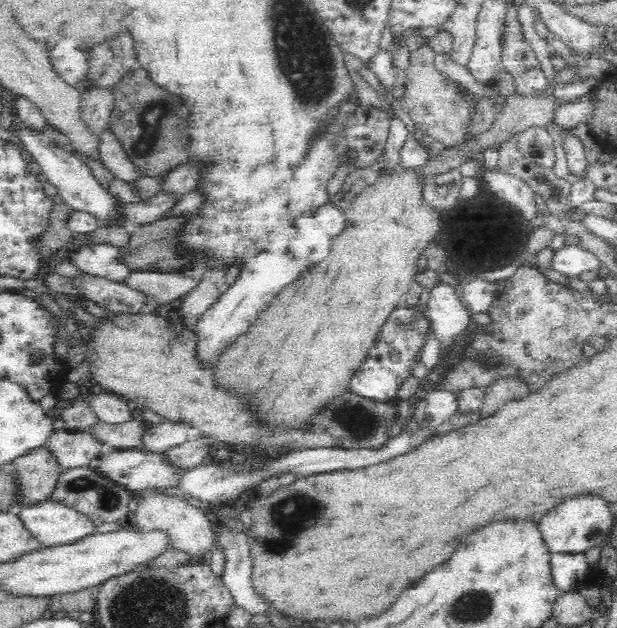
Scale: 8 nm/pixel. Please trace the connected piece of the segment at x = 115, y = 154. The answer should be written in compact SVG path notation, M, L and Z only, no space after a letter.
M107 127L99 136L101 152L101 163L103 166L120 180L128 182L138 180L140 177L146 177L138 167L130 160L125 153L122 143L118 137L113 134L111 128Z

